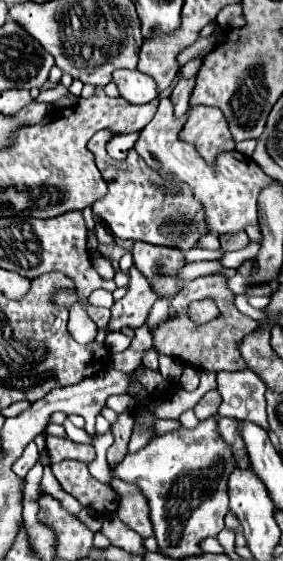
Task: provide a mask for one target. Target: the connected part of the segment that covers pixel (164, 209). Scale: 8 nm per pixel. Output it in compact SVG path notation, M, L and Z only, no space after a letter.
M103 129L99 133L95 133L91 137L91 141L87 143L89 151L95 155L95 163L101 171L101 175L105 177L105 181L109 183L109 193L103 197L103 201L97 201L93 205L93 213L95 217L105 223L109 227L109 231L119 237L119 239L131 239L131 241L145 241L145 243L151 243L151 245L163 245L163 247L173 247L173 249L191 249L197 245L197 241L209 233L209 227L205 225L205 211L201 209L201 203L197 203L193 199L193 191L189 191L189 187L185 189L183 187L183 193L181 195L163 195L157 185L167 185L167 183L161 183L161 177L155 177L157 173L153 173L145 161L141 161L141 157L135 153L135 149L129 151L127 159L125 161L115 161L107 155L105 151L105 145L107 141L113 137L113 133L109 129Z

